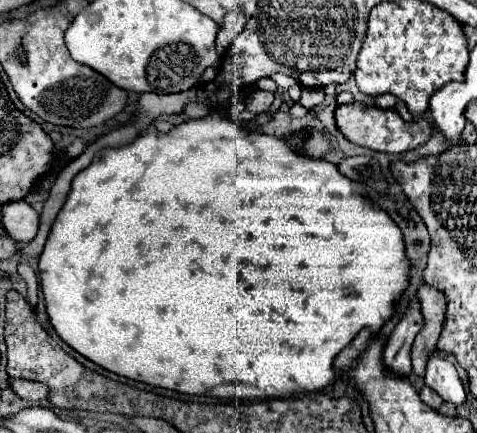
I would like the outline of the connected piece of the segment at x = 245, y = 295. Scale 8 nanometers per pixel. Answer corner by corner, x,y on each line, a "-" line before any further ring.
209,114
173,126
165,134
147,132
127,146
105,148
95,154
93,162
71,182
71,192
51,226
39,258
45,310
59,338
109,372
183,394
227,400
279,398
335,384
333,358
361,328
369,326
371,332
377,332
383,322
393,316
393,302
407,286
409,260
403,248
403,234
387,212
367,196
347,192
347,180
337,172
335,164
291,151
283,141
244,130
219,114

